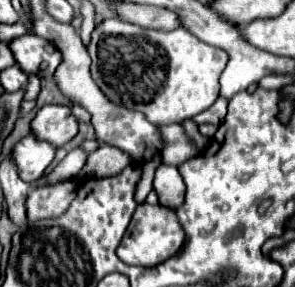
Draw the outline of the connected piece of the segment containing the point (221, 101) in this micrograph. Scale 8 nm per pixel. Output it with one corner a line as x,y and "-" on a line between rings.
218,97
218,99
214,101
214,105
212,105
210,109
206,109
206,111
198,113
198,115
194,117
194,121
196,121
198,125
202,125
202,123
220,125
220,123
224,121
224,117
226,117
226,107
228,107
228,99

